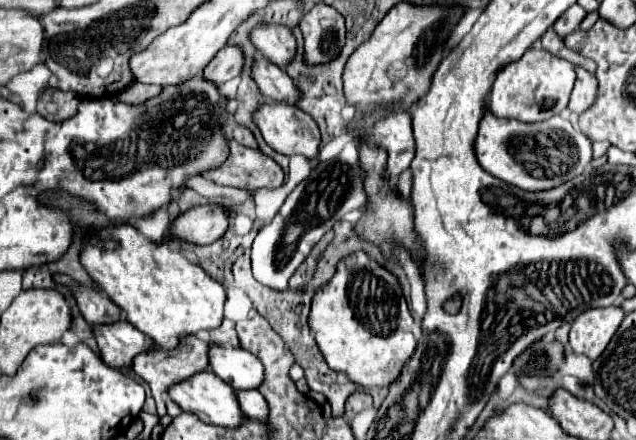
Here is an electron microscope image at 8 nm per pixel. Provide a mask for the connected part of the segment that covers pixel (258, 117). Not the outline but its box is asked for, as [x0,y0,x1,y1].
[255,104,321,160]

